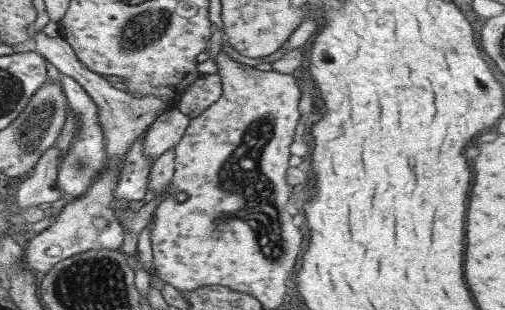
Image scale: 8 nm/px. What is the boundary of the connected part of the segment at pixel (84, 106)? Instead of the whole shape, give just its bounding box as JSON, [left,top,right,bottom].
[56,75,105,200]

